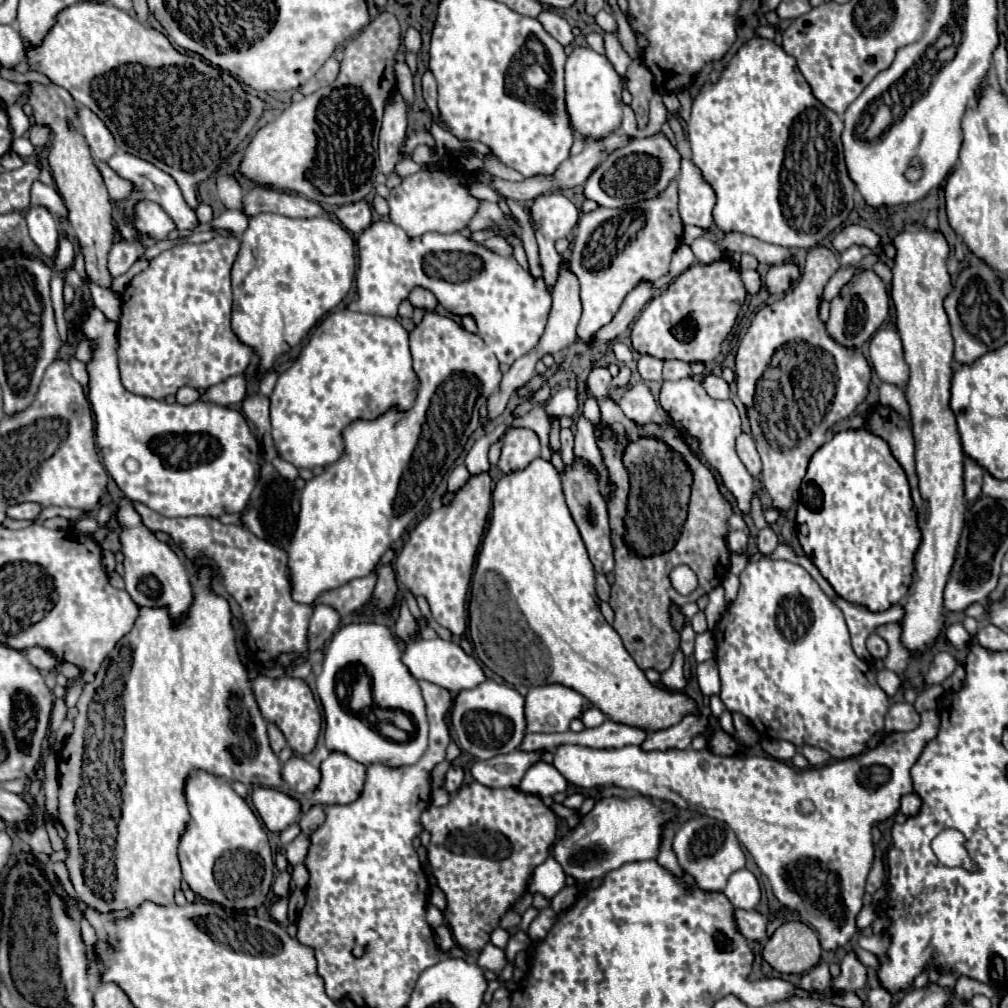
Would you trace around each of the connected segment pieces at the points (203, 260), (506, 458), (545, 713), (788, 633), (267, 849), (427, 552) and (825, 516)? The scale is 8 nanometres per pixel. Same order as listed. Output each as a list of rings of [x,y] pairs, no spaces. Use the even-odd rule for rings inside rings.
[[[233,232],[203,244],[179,244],[155,256],[147,270],[131,278],[121,292],[123,322],[119,320],[119,370],[129,392],[163,400],[181,386],[205,390],[245,372],[253,352],[231,332],[231,264],[237,252],[239,238]]]
[[[527,428],[507,430],[497,468],[503,474],[511,474],[527,468],[533,460],[535,460],[535,432]]]
[[[561,684],[537,686],[525,696],[527,732],[565,732],[569,730],[569,722],[573,718],[579,718],[581,712],[583,712],[583,696]]]
[[[763,558],[759,562],[749,562],[747,568],[741,572],[741,586],[739,586],[739,594],[737,598],[729,604],[727,612],[723,614],[719,626],[713,630],[713,636],[715,636],[715,642],[717,642],[717,654],[715,654],[715,660],[717,660],[717,666],[719,666],[719,674],[721,674],[721,692],[719,692],[719,698],[723,700],[725,708],[729,712],[739,712],[743,714],[745,718],[751,720],[751,724],[755,726],[755,730],[759,734],[769,734],[771,738],[777,738],[777,740],[789,740],[793,742],[795,746],[803,746],[803,742],[815,746],[815,748],[823,748],[825,752],[829,752],[833,758],[841,760],[841,758],[851,758],[851,756],[857,756],[861,754],[865,748],[867,748],[867,742],[879,734],[879,732],[885,732],[885,726],[883,726],[883,720],[885,720],[885,714],[889,710],[889,698],[887,694],[879,688],[877,684],[877,678],[875,678],[875,670],[869,668],[861,658],[855,656],[853,648],[851,648],[851,636],[849,636],[849,630],[847,630],[847,624],[845,624],[845,618],[843,618],[843,612],[839,606],[835,606],[827,596],[825,592],[819,588],[819,584],[811,578],[811,574],[799,566],[799,564],[793,564],[793,562],[787,562],[787,560],[769,560],[769,558]]]
[[[201,770],[191,772],[185,786],[185,798],[191,812],[191,824],[181,838],[179,860],[187,886],[197,896],[219,904],[225,910],[259,908],[267,898],[275,870],[273,850],[259,818],[227,780]]]
[[[481,472],[471,476],[465,486],[461,486],[451,504],[441,506],[431,512],[419,526],[409,534],[403,552],[397,556],[395,572],[399,582],[417,598],[425,596],[433,618],[451,634],[463,634],[467,628],[465,600],[475,566],[475,554],[481,544],[481,536],[487,526],[487,516],[491,510],[491,476]]]
[[[869,428],[845,430],[835,434],[833,440],[825,442],[811,456],[799,490],[797,532],[805,554],[841,598],[861,604],[871,612],[887,610],[901,602],[913,582],[913,558],[921,544],[921,530],[917,526],[917,510],[911,500],[905,470],[881,436]]]

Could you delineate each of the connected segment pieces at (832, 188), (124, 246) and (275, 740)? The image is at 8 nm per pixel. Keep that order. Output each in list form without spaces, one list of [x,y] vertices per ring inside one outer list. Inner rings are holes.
[[[761,36],[743,44],[725,66],[719,82],[707,82],[701,88],[687,122],[693,164],[717,194],[713,208],[717,228],[723,232],[741,232],[785,248],[815,248],[853,210],[855,182],[845,168],[841,132],[843,120],[813,96],[793,56]]]
[[[117,240],[109,252],[109,272],[111,276],[125,274],[135,260],[145,254],[145,246],[139,240]]]
[[[269,724],[269,742],[271,742],[271,748],[275,750],[275,752],[279,752],[281,748],[285,748],[285,738],[283,738],[283,734],[279,732],[279,728],[275,728],[275,724]]]

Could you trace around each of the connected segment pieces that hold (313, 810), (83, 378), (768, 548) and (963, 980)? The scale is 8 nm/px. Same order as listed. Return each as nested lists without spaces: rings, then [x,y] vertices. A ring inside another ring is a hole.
[[[311,806],[299,820],[299,828],[303,834],[311,834],[313,830],[317,830],[321,824],[325,822],[325,812],[321,806]]]
[[[72,357],[69,358],[69,366],[71,366],[71,374],[73,374],[73,378],[75,378],[81,386],[87,386],[89,378],[87,378],[87,372],[85,372],[85,364]]]
[[[771,526],[763,528],[763,530],[759,532],[759,536],[757,536],[757,550],[759,550],[759,554],[769,556],[769,554],[775,550],[775,546],[777,546],[777,536],[775,536],[775,532],[771,530]]]
[[[961,976],[957,979],[955,985],[955,991],[959,996],[965,998],[966,1000],[971,1000],[976,994],[986,994],[994,991],[993,987],[981,983],[977,980],[968,978],[966,976]]]

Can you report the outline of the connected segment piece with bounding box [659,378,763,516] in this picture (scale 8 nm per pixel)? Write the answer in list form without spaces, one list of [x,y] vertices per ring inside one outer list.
[[[693,378],[663,382],[659,404],[671,416],[671,420],[679,422],[685,428],[685,432],[699,442],[701,454],[719,472],[723,486],[733,494],[741,514],[745,514],[745,516],[751,514],[751,500],[753,500],[753,496],[761,496],[763,484],[759,478],[753,478],[747,472],[745,464],[739,460],[739,456],[735,452],[735,438],[741,432],[741,418],[739,418],[737,406],[731,400],[713,400],[703,390],[701,382],[693,380]]]

